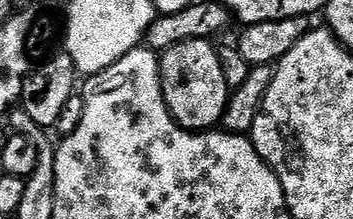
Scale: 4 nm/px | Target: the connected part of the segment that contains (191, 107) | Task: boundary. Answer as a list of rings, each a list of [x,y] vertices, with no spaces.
[[[185,40],[160,56],[162,93],[168,110],[174,115],[175,124],[191,132],[217,129],[226,112],[226,104],[230,101],[231,90],[225,84],[219,49],[212,45],[210,40]]]

